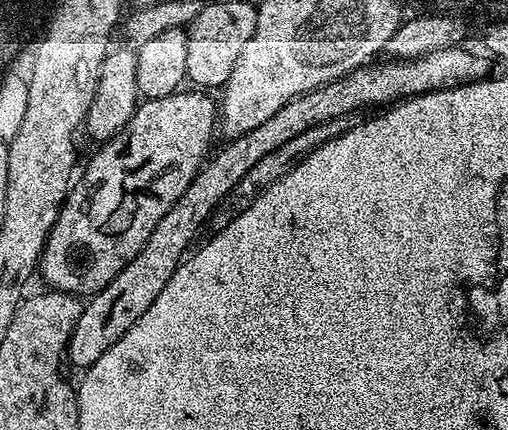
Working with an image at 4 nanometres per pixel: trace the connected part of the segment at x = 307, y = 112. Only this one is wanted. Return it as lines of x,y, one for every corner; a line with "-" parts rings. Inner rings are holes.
454,45
432,51
414,60
386,59
364,64
341,79
330,81
310,93
302,93
291,99
270,117
270,121
262,121
250,133
242,133
242,137
227,140
220,152
213,154
201,167
199,173
190,181
186,193
170,205
170,213
154,225
154,233
146,237
146,245
132,260
121,269
114,281
107,283
101,291
97,291
81,306
80,316
72,330
66,352
67,362
73,363
79,369
87,369
114,345
154,305
158,293
166,289
170,277
180,268
182,260
189,254
190,248
197,242
196,234
211,220
212,213
224,198
258,165
258,161
269,158
274,149
286,145
298,133
306,133
319,123
337,119
343,115
356,115
366,107
384,107
401,99
424,95
426,92
443,91
446,88
461,87
462,84
476,83
489,78
492,71
491,58
481,52
474,53
465,46
-
192,243
192,244
191,244
-
188,246
190,246
188,248

